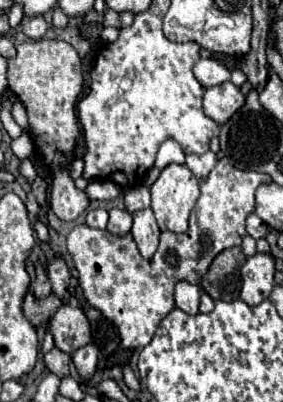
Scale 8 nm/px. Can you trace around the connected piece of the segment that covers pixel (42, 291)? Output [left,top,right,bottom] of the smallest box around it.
[33,261,51,299]

